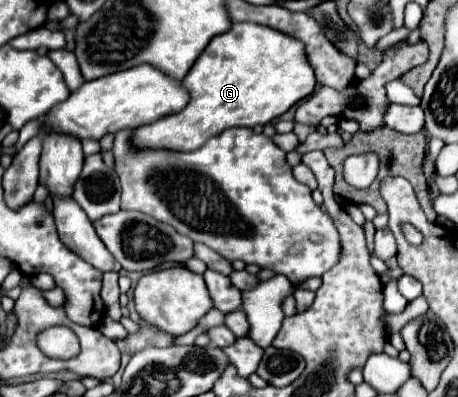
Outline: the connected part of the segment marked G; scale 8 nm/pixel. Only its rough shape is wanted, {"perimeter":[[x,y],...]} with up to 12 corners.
{"perimeter":[[233,24],[133,148],[191,152],[265,126],[315,90],[303,44]]}

